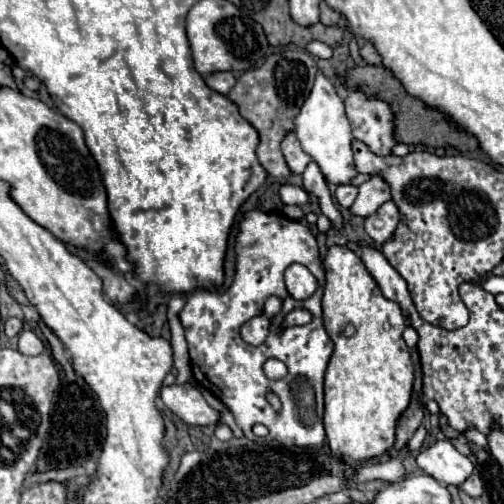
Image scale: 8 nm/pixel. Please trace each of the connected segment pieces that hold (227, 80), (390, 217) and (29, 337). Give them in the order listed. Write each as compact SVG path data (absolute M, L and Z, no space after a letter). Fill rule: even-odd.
M230 71L208 75L208 77L204 77L204 81L206 81L206 85L208 85L210 89L218 91L220 95L228 95L228 91L230 91L230 89L234 87L234 83L236 83L236 79L234 79L234 75L232 75Z
M386 201L384 205L380 205L378 211L374 215L366 217L366 223L364 223L366 233L378 245L382 245L386 239L390 239L396 225L398 225L398 209L394 207L392 201Z
M22 331L18 339L18 351L24 355L40 355L44 351L42 341L32 333L32 331Z

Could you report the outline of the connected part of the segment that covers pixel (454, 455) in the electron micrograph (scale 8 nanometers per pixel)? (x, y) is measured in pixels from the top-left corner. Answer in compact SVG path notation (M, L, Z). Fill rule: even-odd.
M448 439L436 441L432 447L420 451L416 463L422 471L446 485L462 485L474 471L472 461L458 453Z

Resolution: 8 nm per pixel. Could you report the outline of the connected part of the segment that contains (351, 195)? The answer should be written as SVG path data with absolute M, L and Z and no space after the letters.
M338 185L334 195L342 207L350 207L358 195L358 189L354 185Z

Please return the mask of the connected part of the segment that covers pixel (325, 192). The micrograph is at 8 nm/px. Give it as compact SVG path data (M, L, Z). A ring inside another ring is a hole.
M314 161L306 167L306 171L302 173L302 179L304 179L304 189L318 199L318 207L320 207L320 211L330 219L332 227L338 229L338 231L342 231L342 227L344 227L344 217L342 217L340 209L334 207L334 201L332 201L332 197L330 197L328 183L326 183L326 179L322 177L320 167L318 167Z

